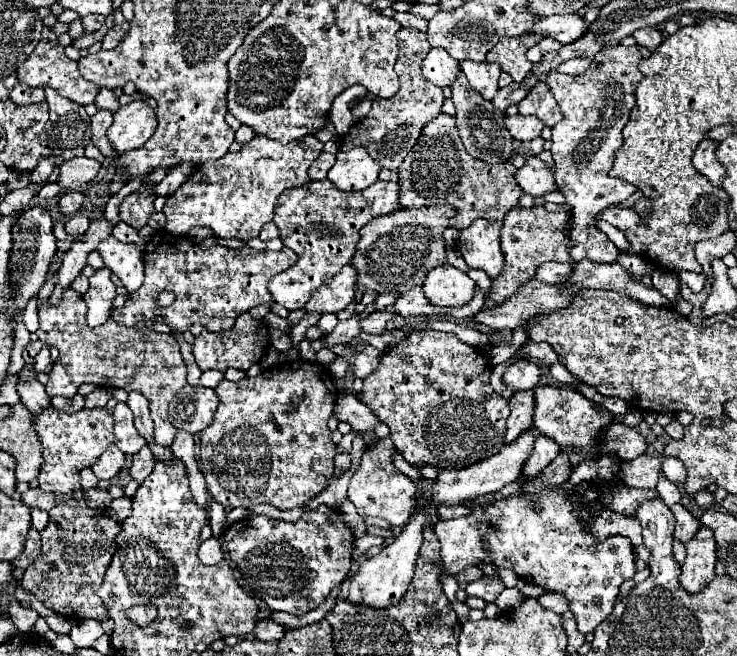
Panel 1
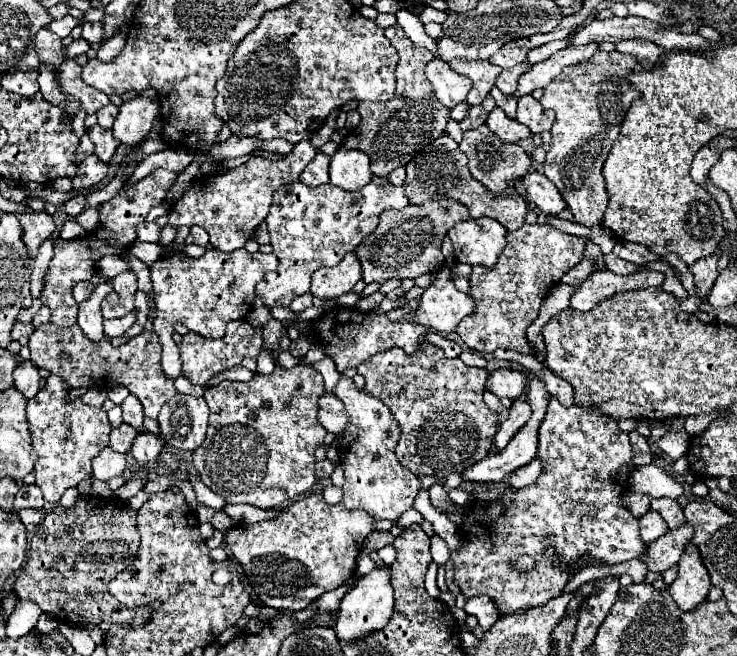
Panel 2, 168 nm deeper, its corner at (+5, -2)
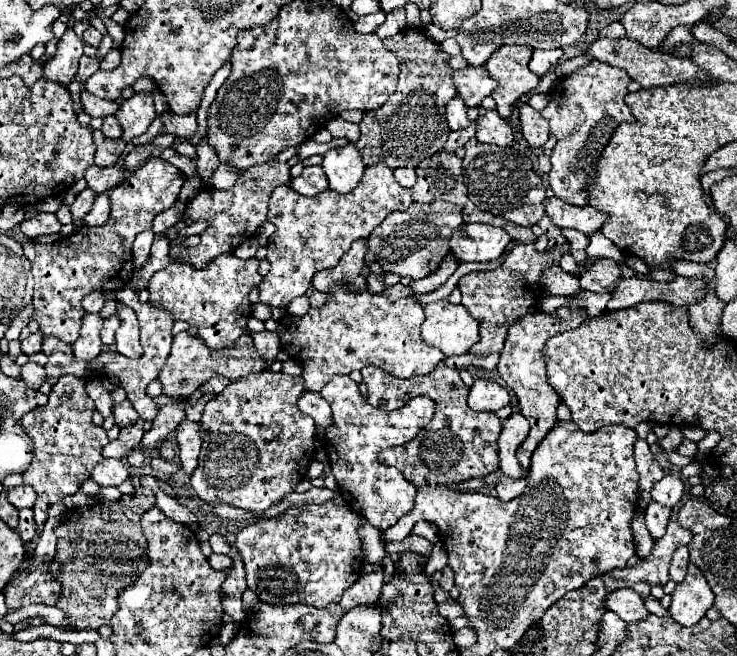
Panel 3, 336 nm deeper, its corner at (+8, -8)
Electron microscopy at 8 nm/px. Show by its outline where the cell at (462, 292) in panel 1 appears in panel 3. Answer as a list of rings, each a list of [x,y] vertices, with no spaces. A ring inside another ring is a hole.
[[[442,299],[424,305],[426,319],[422,323],[422,337],[428,345],[438,347],[444,355],[464,355],[480,339],[478,321],[464,305],[452,305]]]

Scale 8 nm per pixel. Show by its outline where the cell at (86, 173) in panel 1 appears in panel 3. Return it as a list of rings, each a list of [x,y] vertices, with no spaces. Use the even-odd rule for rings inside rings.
[[[90,165],[86,171],[84,171],[84,179],[88,183],[88,187],[96,193],[104,193],[112,187],[116,187],[122,179],[124,179],[124,171],[120,167],[96,167],[96,165]]]

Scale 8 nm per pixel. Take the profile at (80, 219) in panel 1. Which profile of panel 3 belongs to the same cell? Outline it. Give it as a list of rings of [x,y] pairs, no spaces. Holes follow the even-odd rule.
[[[102,193],[102,195],[96,195],[96,201],[92,205],[92,211],[84,217],[84,223],[88,227],[98,227],[98,225],[104,225],[108,221],[108,215],[110,215],[108,195]]]

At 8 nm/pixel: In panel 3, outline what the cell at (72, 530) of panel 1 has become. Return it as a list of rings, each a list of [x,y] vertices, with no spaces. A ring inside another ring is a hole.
[[[150,487],[134,495],[130,503],[98,501],[96,505],[76,507],[60,525],[54,527],[58,549],[50,563],[50,575],[60,581],[62,591],[56,607],[66,613],[66,619],[76,629],[98,629],[108,625],[118,611],[118,591],[138,579],[148,565],[146,539],[140,531],[140,517],[156,505]]]

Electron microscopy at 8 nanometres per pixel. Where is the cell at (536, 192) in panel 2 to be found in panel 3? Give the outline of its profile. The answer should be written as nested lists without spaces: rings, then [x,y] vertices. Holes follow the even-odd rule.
[[[546,197],[544,211],[552,219],[554,225],[578,229],[584,235],[600,231],[600,227],[604,225],[604,219],[606,219],[606,215],[600,215],[600,211],[596,211],[590,205],[576,207],[576,205],[570,205],[558,197]]]

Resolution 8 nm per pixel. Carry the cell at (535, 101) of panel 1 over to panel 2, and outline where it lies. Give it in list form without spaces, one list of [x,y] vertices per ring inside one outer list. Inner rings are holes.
[[[523,95],[523,97],[519,97],[517,121],[523,123],[525,127],[529,127],[533,135],[537,135],[537,133],[551,129],[553,121],[555,121],[555,113],[549,109],[543,109],[541,103],[535,101],[531,95]]]

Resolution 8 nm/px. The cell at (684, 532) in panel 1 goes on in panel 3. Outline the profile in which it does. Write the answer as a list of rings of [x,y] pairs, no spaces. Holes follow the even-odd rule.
[[[680,545],[674,553],[672,553],[672,563],[670,563],[670,579],[680,583],[686,575],[686,567],[688,567],[688,547]]]

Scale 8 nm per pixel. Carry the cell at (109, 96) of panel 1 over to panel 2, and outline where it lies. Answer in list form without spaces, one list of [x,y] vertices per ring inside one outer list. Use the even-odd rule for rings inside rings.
[[[109,103],[107,107],[103,107],[103,109],[97,111],[97,119],[99,119],[99,125],[101,125],[101,127],[111,129],[115,117],[117,117],[117,107],[115,107],[113,103]]]

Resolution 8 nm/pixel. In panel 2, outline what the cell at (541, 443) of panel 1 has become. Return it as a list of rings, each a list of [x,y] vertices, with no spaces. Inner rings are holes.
[[[533,459],[529,465],[513,471],[513,473],[509,475],[509,485],[511,485],[513,489],[523,489],[523,487],[535,483],[537,477],[539,477],[539,473],[541,473],[541,461],[539,461],[539,459]]]

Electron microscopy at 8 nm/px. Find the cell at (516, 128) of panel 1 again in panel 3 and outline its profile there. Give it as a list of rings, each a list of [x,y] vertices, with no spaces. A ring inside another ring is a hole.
[[[488,111],[484,119],[478,121],[476,127],[476,139],[480,143],[492,143],[492,145],[512,145],[514,135],[506,119],[498,115],[498,111]]]

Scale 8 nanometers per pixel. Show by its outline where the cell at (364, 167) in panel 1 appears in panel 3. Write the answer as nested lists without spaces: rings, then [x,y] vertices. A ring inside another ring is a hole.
[[[352,143],[328,151],[324,155],[322,167],[326,171],[330,189],[338,193],[350,193],[352,189],[356,189],[356,183],[362,181],[366,169],[360,159],[360,153]]]

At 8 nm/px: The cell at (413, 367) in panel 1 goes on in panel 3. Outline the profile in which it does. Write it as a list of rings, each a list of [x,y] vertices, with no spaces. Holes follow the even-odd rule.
[[[438,363],[438,367],[428,375],[416,375],[412,379],[396,379],[392,373],[382,371],[376,365],[368,365],[362,369],[364,383],[368,385],[366,399],[374,407],[382,411],[396,411],[404,407],[410,399],[424,396],[436,403],[434,419],[418,431],[418,435],[400,445],[386,449],[380,455],[380,461],[400,469],[404,477],[416,487],[424,485],[444,485],[444,483],[460,483],[474,477],[484,477],[498,469],[498,435],[502,431],[502,421],[488,411],[472,411],[466,403],[470,387],[464,385],[456,369]]]

